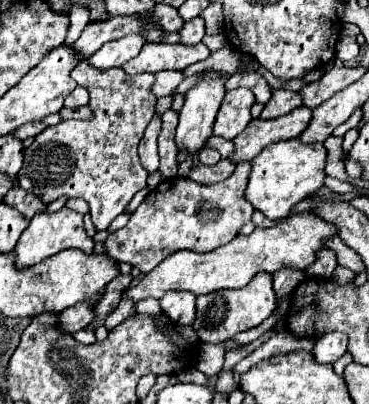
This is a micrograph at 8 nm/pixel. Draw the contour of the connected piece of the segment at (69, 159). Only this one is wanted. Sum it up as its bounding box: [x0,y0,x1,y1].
[17,61,155,231]

